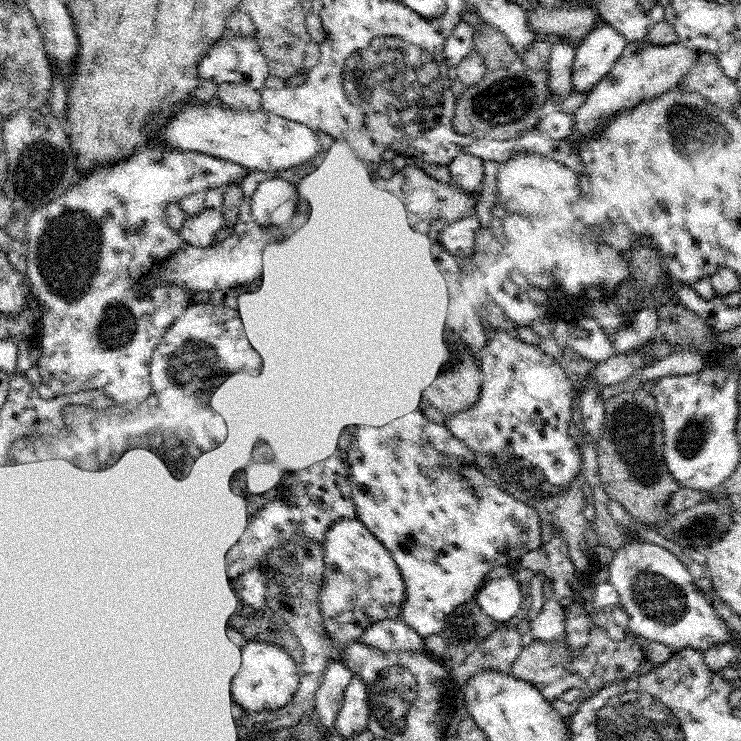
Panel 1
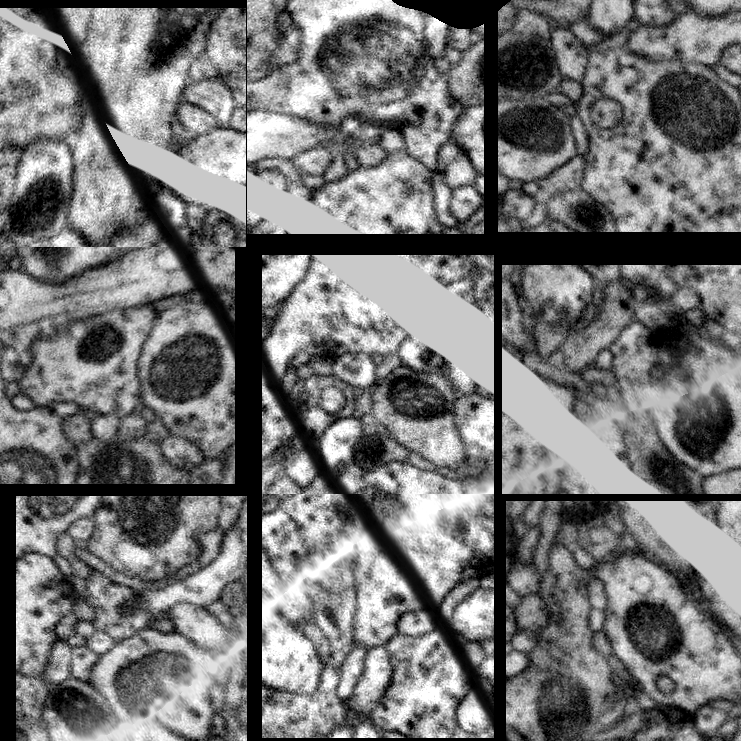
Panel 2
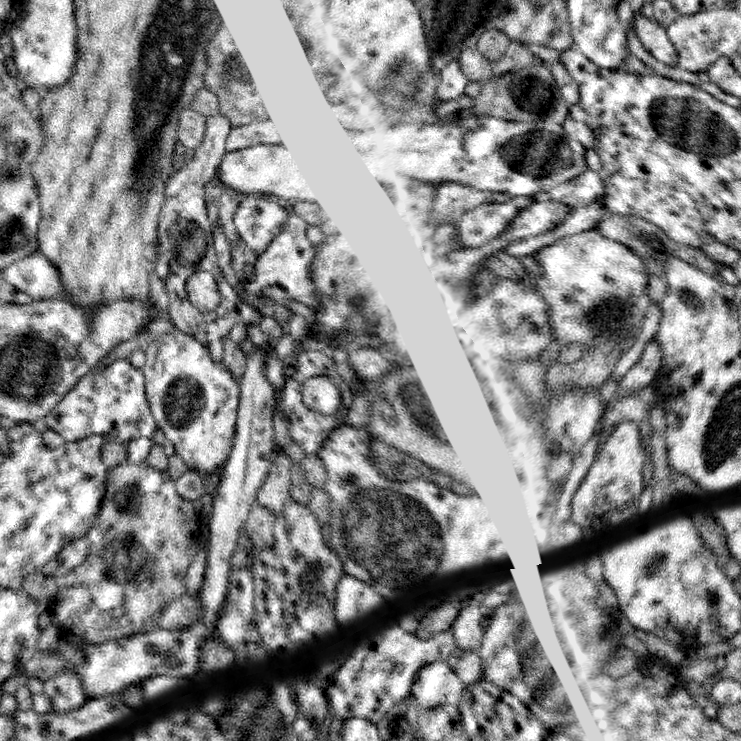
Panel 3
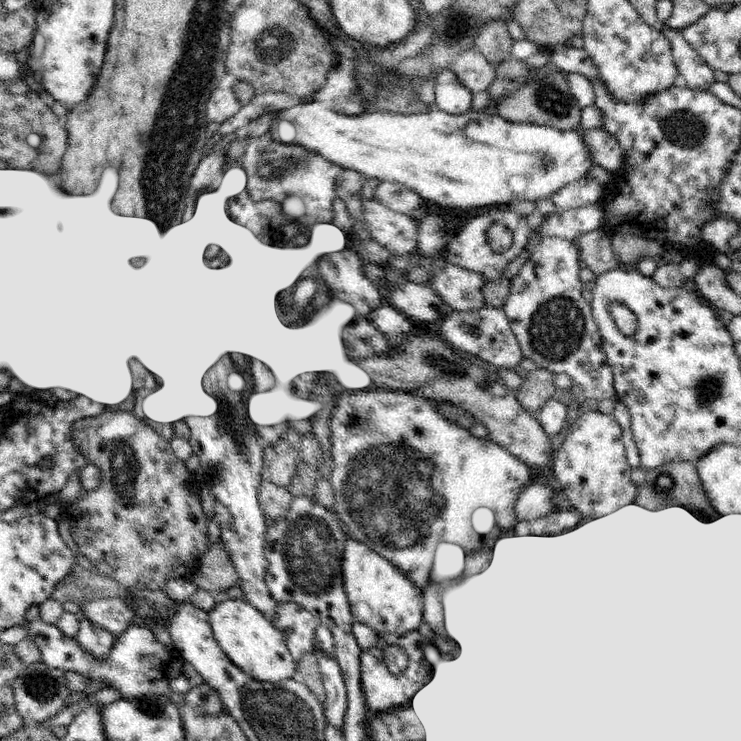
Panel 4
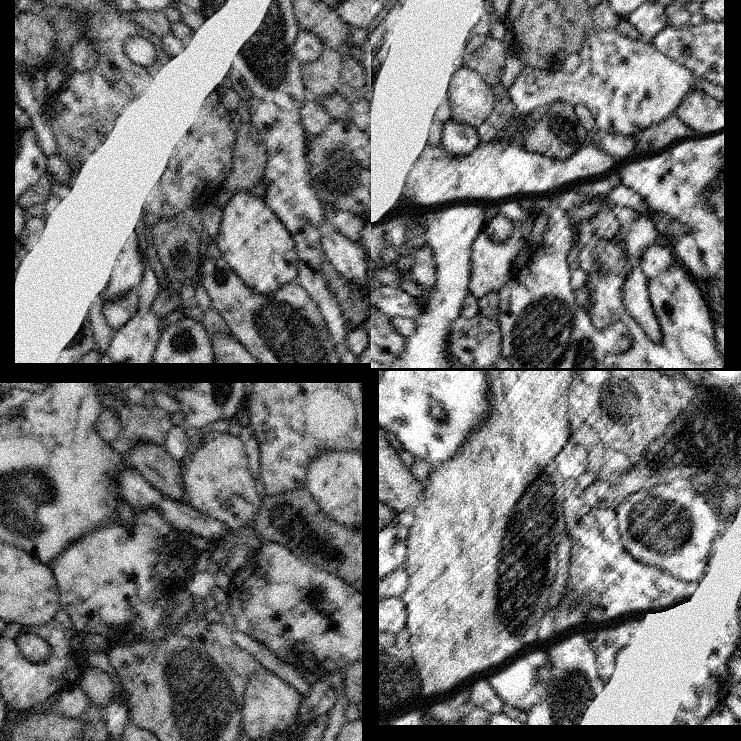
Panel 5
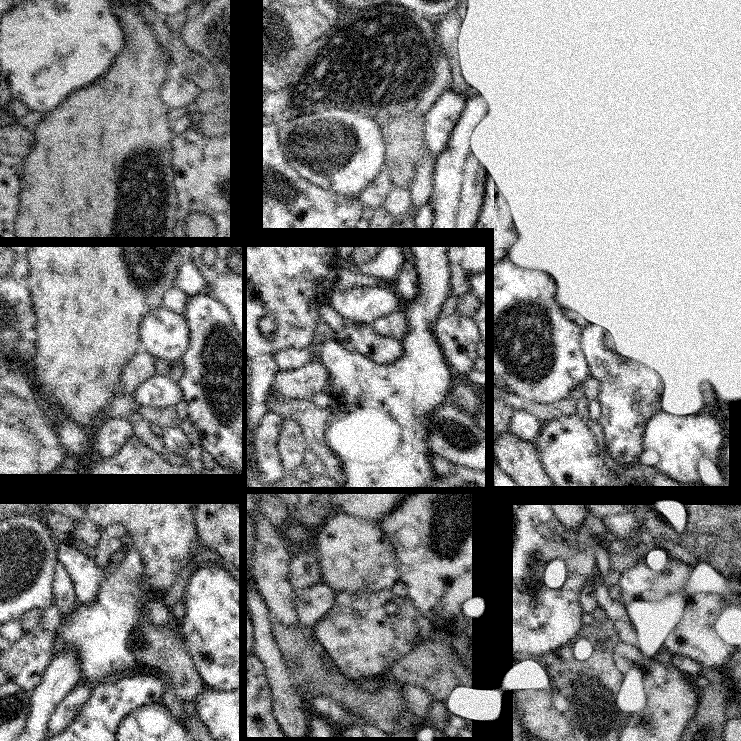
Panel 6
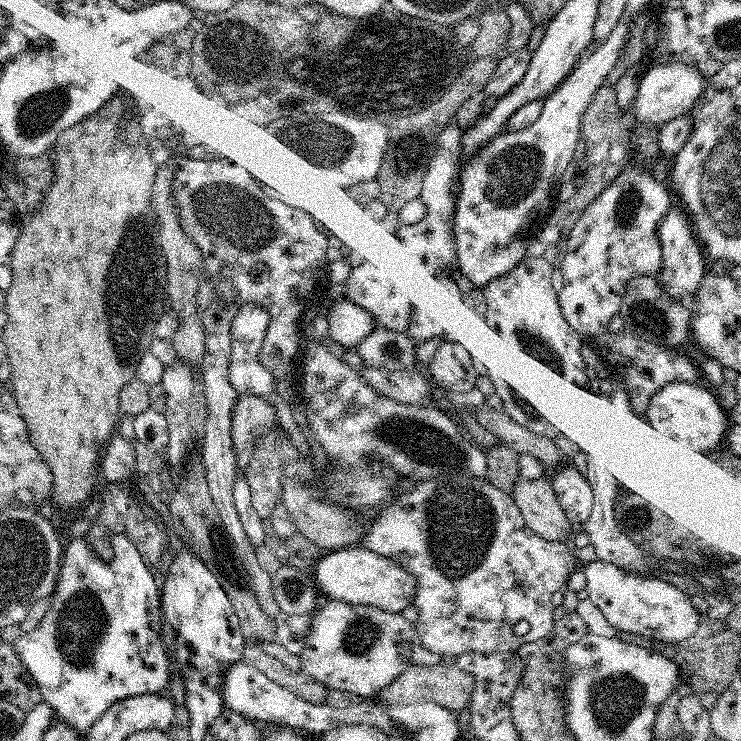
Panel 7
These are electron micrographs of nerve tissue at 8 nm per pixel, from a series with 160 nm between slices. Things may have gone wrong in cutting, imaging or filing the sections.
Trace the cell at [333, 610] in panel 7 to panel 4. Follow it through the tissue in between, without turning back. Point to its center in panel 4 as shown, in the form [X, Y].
[382, 690]

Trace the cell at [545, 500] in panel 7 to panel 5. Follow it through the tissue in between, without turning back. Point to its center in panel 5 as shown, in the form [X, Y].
[154, 463]

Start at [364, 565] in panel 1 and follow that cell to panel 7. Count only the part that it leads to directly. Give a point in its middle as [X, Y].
[349, 575]

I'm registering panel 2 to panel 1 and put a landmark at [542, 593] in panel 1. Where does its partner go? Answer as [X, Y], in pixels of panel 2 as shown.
[526, 620]

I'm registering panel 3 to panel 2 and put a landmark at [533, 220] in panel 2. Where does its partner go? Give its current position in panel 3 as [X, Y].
[556, 235]

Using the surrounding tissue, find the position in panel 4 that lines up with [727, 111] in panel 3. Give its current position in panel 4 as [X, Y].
[728, 113]

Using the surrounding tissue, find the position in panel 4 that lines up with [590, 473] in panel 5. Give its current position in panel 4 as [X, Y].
[231, 117]

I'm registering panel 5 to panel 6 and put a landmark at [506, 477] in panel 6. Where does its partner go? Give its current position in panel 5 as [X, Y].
[159, 502]

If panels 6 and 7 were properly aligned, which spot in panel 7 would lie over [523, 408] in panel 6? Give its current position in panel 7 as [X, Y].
[528, 439]

